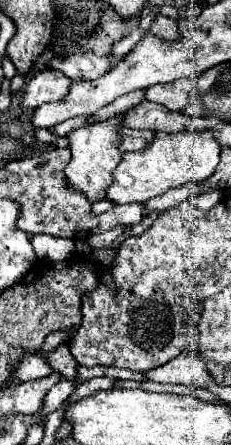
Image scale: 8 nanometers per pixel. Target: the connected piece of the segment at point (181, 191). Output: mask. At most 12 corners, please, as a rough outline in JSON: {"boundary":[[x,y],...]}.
{"boundary":[[185,186],[148,200],[146,210],[162,212],[204,190],[186,190]]}

